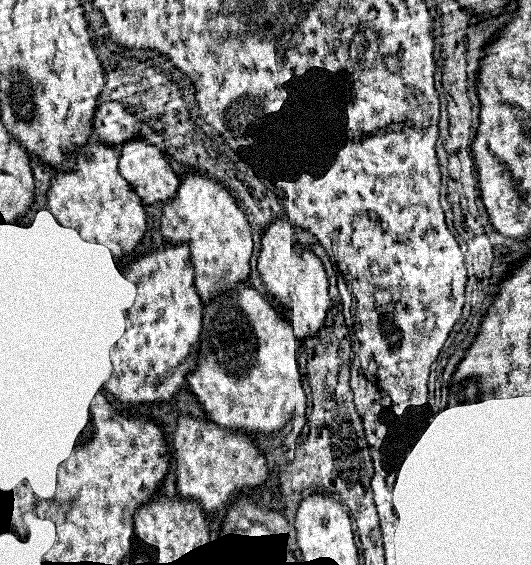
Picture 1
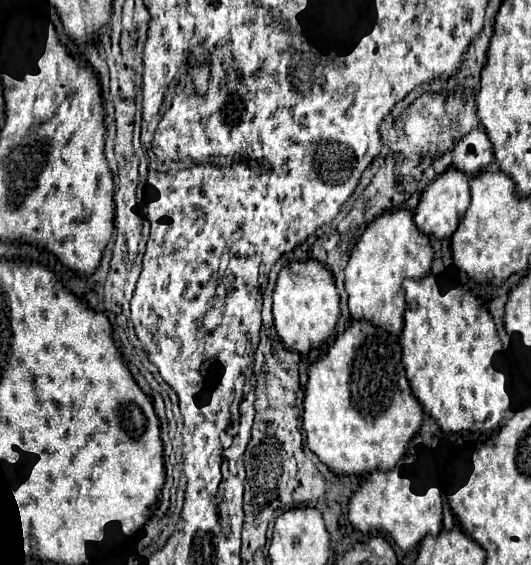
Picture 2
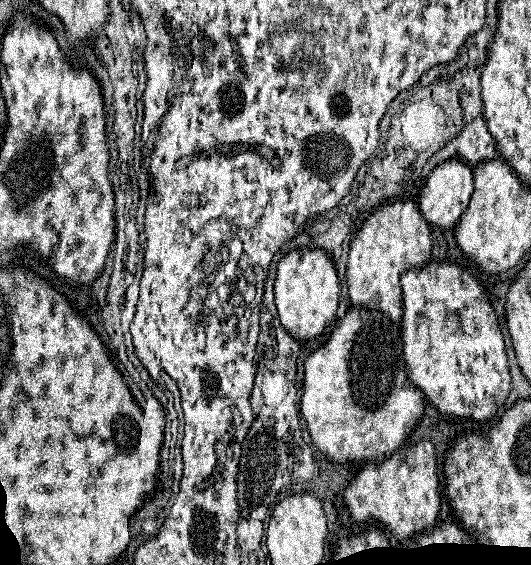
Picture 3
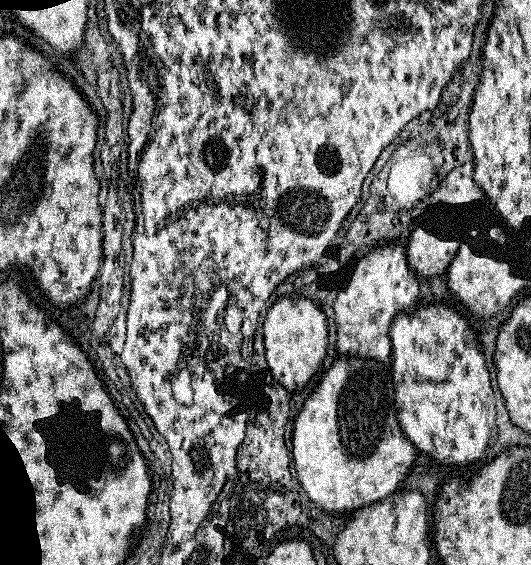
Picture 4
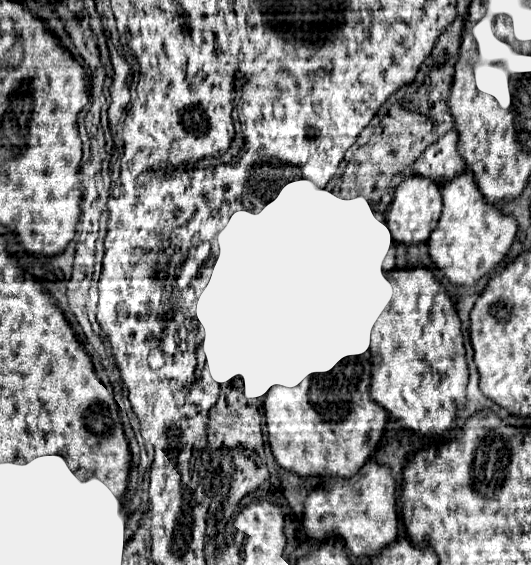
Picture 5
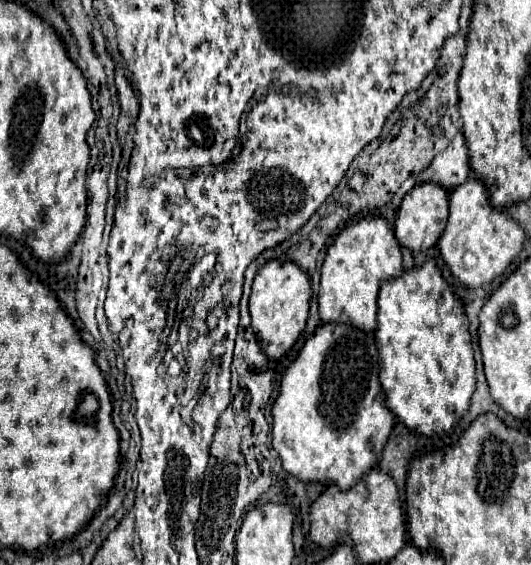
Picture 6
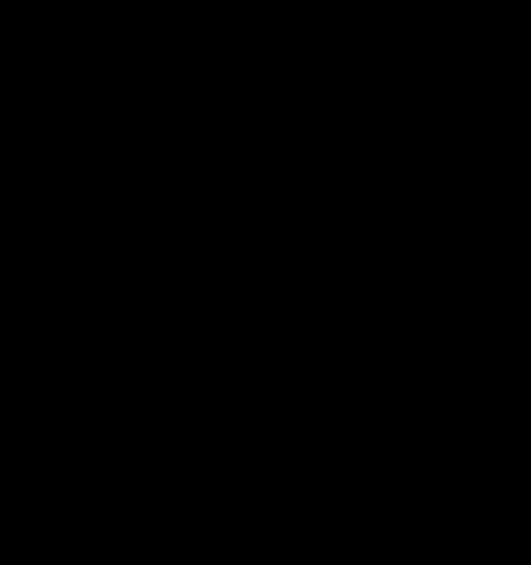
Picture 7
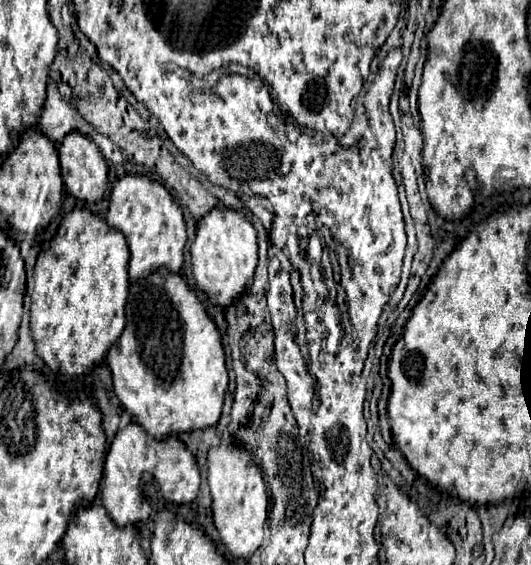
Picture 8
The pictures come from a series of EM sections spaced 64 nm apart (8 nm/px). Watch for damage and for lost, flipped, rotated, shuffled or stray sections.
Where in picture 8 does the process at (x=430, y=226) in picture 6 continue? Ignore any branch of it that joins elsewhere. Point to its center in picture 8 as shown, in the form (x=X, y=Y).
(x=83, y=172)

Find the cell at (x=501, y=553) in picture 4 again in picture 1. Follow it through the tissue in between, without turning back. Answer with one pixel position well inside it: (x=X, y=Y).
(x=68, y=472)

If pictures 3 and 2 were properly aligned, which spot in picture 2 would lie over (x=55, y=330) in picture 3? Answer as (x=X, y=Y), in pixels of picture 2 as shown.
(x=56, y=314)

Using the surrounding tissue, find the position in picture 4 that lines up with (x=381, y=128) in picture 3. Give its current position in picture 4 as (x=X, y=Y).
(x=368, y=178)

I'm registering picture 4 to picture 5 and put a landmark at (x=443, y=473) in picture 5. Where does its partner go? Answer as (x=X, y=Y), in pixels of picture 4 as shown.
(x=473, y=501)

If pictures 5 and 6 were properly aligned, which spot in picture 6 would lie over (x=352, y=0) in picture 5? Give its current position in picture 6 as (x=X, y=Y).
(x=359, y=8)

